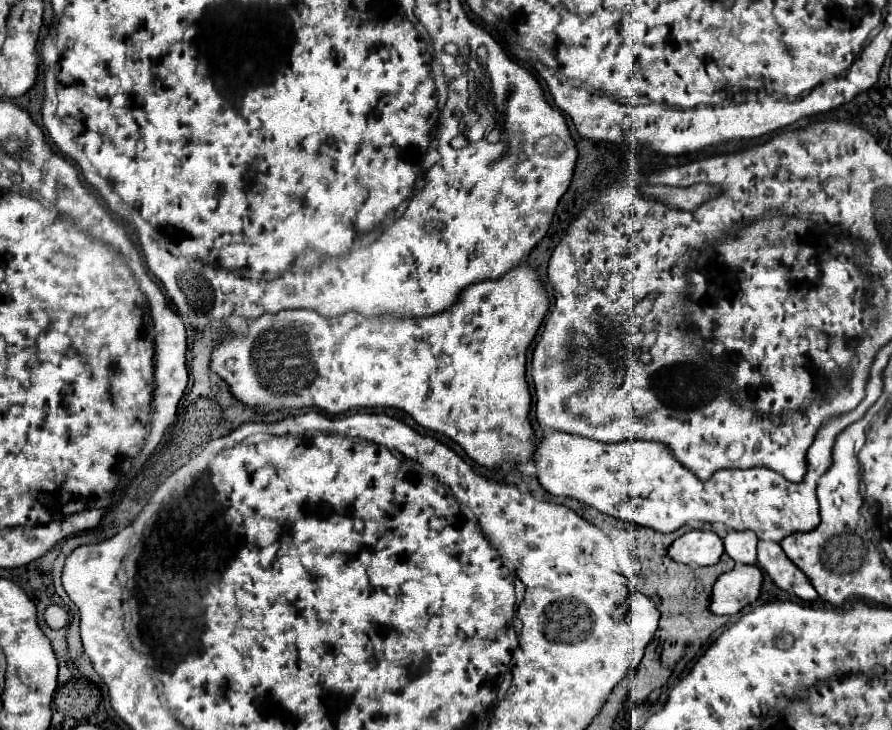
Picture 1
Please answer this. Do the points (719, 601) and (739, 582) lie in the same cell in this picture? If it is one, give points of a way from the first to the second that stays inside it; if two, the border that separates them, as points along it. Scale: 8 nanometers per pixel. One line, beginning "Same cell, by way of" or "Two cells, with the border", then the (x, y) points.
Same cell, by way of (729, 593)

